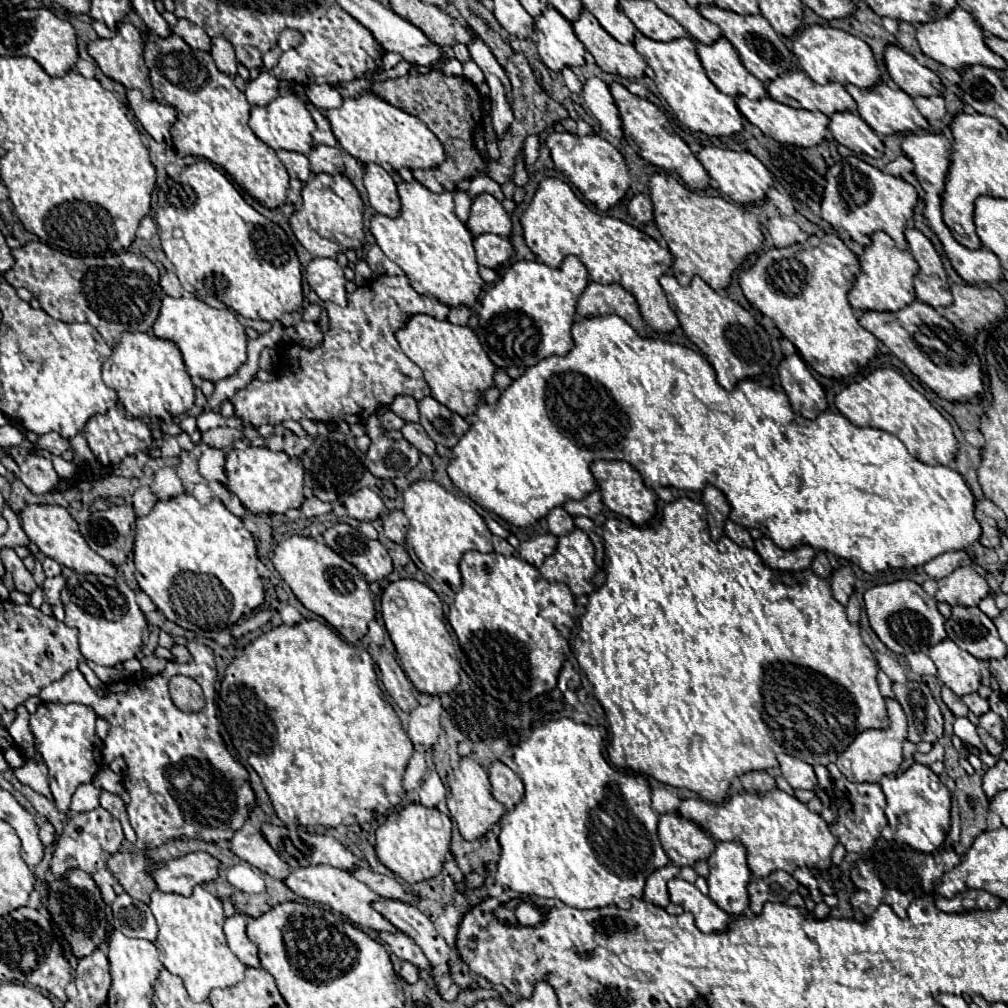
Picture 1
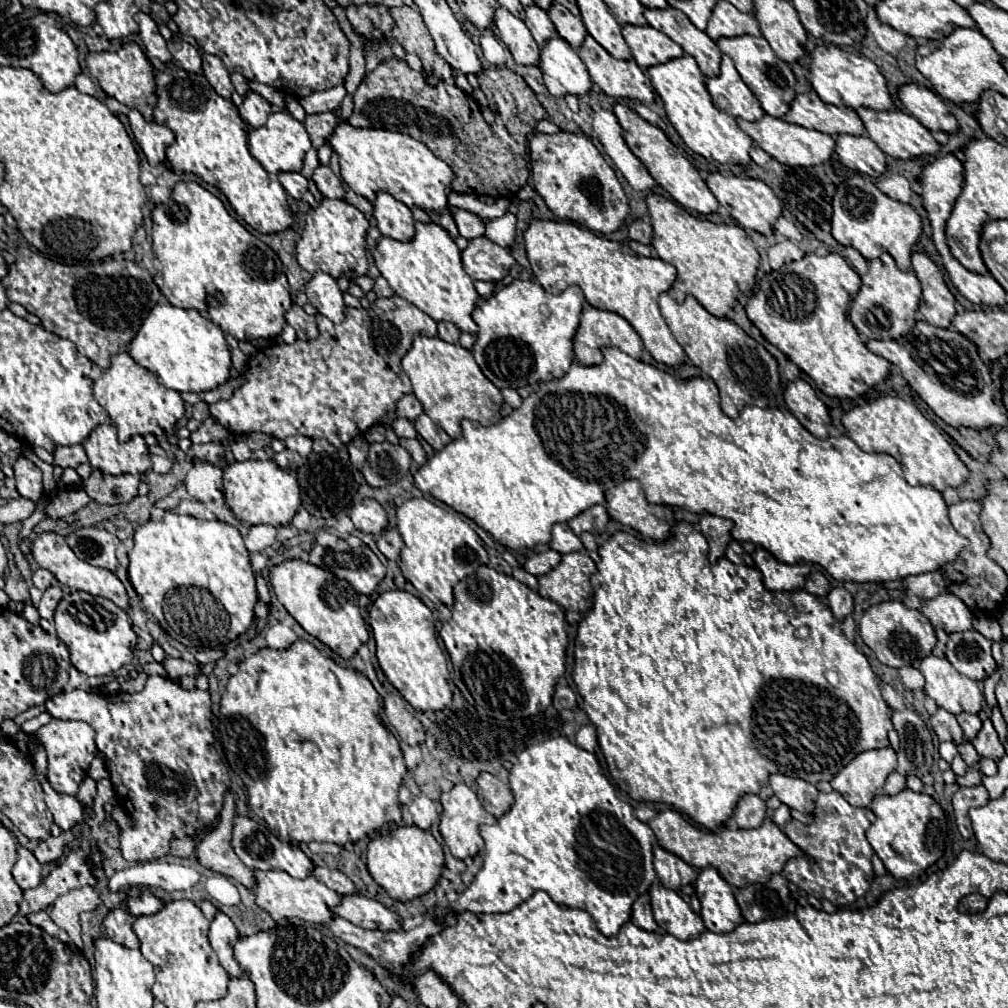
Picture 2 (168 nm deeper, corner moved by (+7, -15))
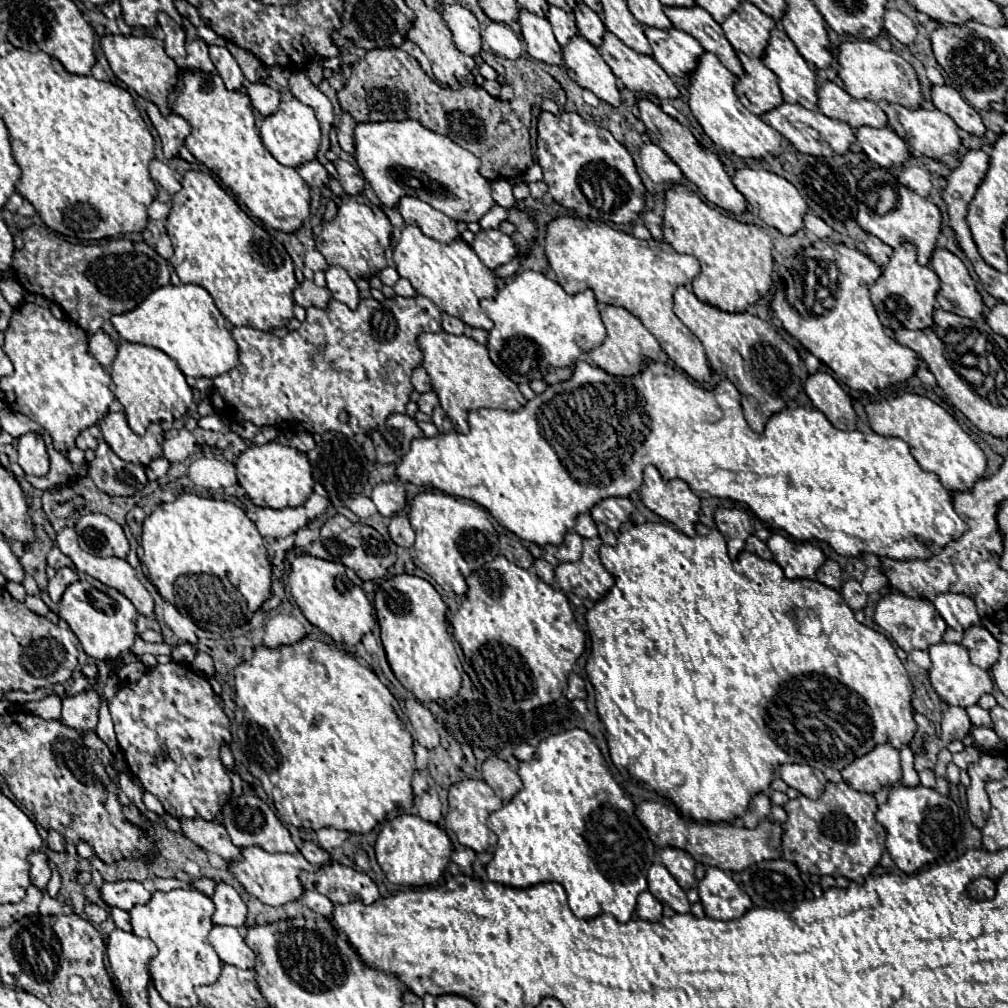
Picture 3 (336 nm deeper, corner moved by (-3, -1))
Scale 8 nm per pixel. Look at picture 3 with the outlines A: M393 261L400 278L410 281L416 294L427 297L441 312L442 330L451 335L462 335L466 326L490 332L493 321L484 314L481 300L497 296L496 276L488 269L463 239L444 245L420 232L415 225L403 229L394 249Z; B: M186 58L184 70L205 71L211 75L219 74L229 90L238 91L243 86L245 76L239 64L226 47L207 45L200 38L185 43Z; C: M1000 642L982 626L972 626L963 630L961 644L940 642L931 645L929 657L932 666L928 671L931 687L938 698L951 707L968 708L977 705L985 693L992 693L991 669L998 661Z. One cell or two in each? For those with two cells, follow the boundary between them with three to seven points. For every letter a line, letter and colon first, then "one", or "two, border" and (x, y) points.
A: two, border (441, 312), (447, 312), (456, 316), (467, 325)
B: two, border (209, 46), (209, 58), (217, 73)
C: two, border (961, 644), (967, 651), (968, 657), (975, 664), (990, 672)

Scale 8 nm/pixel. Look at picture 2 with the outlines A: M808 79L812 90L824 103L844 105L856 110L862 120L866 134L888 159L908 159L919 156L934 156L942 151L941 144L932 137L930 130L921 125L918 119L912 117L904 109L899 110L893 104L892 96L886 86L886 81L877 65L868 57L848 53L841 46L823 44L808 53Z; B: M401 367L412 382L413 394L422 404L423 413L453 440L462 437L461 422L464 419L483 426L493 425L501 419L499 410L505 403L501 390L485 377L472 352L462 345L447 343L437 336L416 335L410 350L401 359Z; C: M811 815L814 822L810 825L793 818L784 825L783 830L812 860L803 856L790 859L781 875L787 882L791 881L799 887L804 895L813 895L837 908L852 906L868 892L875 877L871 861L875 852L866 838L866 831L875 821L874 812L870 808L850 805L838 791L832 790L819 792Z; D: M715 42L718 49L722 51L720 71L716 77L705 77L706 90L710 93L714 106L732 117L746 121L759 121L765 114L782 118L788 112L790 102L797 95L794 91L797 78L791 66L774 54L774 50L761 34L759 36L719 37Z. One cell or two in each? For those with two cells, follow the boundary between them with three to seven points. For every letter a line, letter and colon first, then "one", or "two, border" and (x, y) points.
A: two, border (894, 108), (876, 110), (868, 106), (859, 106), (855, 109)
B: one
C: one
D: two, border (722, 54), (724, 53), (733, 62), (739, 76), (765, 113)

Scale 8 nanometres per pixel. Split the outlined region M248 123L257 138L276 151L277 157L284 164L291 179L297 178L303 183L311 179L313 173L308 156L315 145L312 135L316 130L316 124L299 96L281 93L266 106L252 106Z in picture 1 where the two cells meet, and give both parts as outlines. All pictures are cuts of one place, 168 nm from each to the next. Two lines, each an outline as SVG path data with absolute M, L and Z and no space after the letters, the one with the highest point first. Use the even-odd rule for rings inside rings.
M281 93L266 106L252 106L248 123L257 138L275 151L300 152L308 157L315 145L312 135L316 124L309 109L302 104L299 96L290 93Z
M287 150L276 151L276 154L281 163L284 164L291 179L297 178L297 180L307 183L313 176L308 157L304 154Z

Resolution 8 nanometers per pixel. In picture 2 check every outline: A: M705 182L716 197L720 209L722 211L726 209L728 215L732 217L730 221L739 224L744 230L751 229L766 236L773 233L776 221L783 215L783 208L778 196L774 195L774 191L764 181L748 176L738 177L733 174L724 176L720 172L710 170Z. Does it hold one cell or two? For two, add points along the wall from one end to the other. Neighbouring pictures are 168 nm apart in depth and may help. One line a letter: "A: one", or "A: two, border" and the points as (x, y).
A: one

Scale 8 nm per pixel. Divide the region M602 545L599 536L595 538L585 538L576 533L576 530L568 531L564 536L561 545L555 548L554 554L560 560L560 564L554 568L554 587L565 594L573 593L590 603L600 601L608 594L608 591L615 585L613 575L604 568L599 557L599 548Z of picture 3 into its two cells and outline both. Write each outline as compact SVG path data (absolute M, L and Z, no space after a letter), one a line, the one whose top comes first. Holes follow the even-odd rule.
M576 530L568 531L561 545L555 548L554 554L560 562L574 562L582 556L583 537Z
M599 536L583 540L582 556L574 562L561 562L554 568L554 587L565 594L573 593L590 603L600 601L615 585L613 575L604 568L599 557Z

